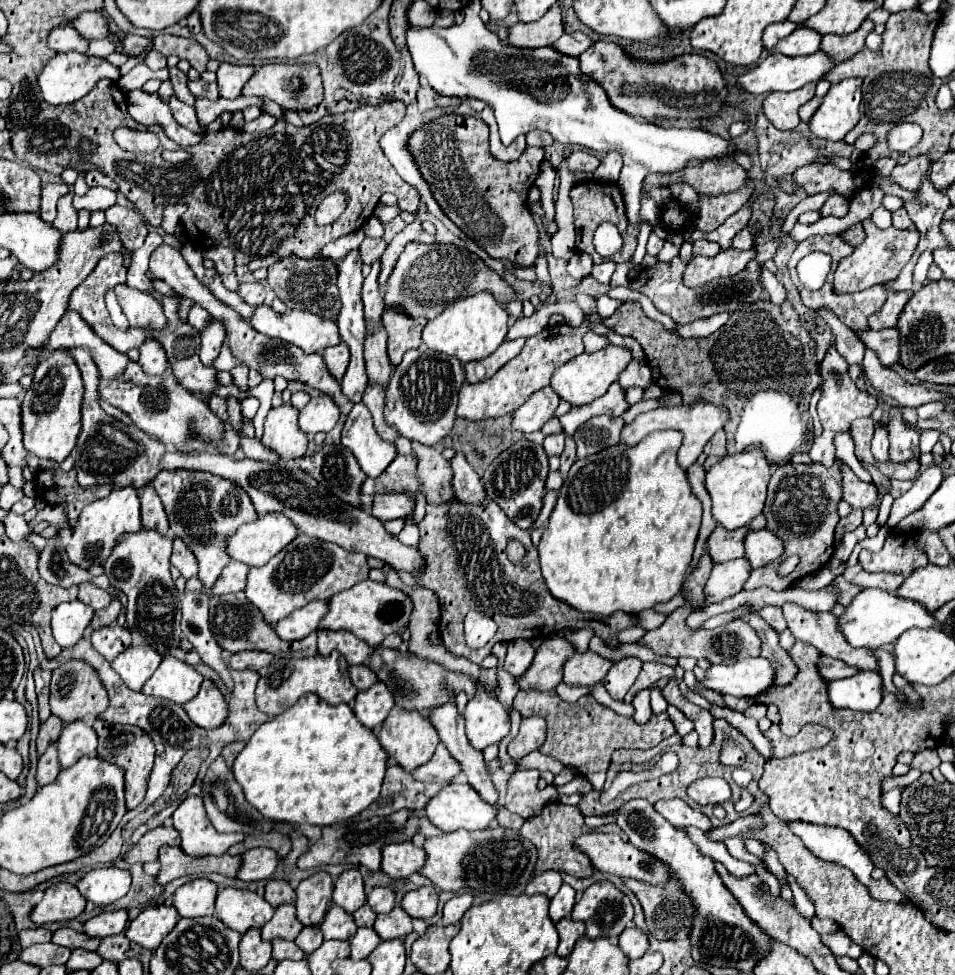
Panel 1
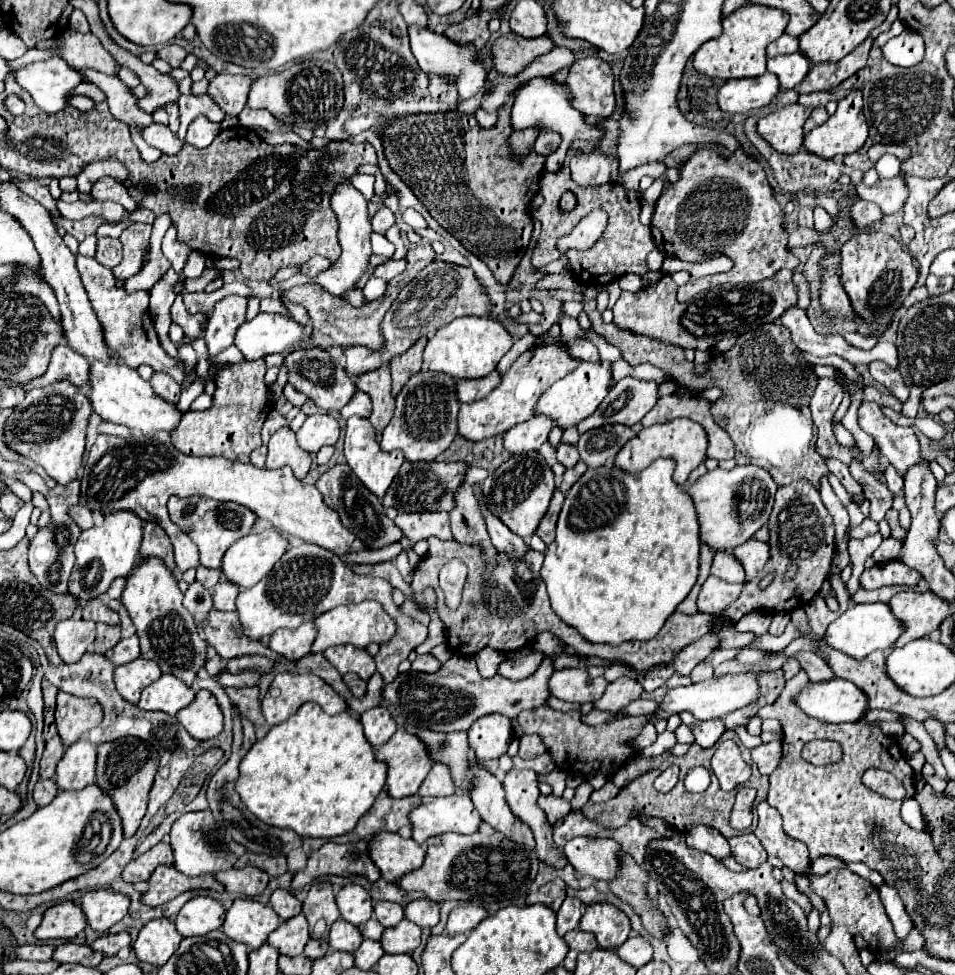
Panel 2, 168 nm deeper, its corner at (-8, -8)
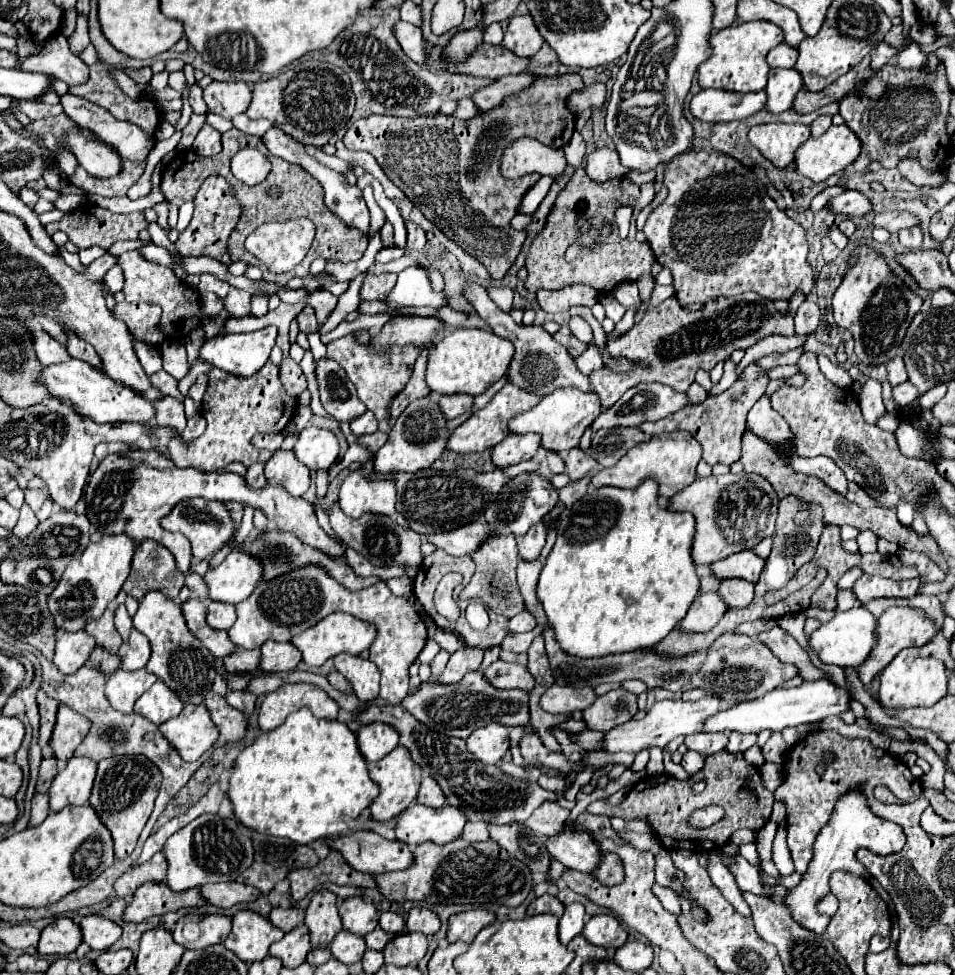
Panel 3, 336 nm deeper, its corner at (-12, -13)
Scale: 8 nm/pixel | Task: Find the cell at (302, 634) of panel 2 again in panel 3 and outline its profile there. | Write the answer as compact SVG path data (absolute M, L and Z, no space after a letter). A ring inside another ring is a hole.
M265 641L261 645L261 661L259 669L267 673L279 673L279 671L291 671L301 661L299 651L291 643L275 643Z

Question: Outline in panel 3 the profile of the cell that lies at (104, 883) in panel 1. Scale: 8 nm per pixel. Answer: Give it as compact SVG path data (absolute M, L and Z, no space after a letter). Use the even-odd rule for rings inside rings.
M89 915L81 921L81 933L93 951L107 951L121 937L121 927L105 917Z

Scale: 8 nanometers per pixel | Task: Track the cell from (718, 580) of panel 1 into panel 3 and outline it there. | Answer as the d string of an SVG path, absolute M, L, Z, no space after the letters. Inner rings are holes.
M703 593L695 597L695 601L689 607L687 617L679 623L679 633L705 633L717 621L723 617L727 605L723 605L723 599L717 593Z

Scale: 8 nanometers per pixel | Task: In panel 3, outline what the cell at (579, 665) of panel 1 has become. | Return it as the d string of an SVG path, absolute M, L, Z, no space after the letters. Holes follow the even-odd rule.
M551 685L543 693L539 705L547 713L573 713L573 711L583 711L595 701L595 693L591 687L559 687Z

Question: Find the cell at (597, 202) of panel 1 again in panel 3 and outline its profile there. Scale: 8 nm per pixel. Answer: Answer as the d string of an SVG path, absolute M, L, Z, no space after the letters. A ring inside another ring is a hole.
M583 167L575 169L575 175L567 183L567 187L559 193L545 227L541 233L533 239L531 249L527 253L527 271L529 277L523 283L529 293L537 293L539 289L557 291L573 283L587 283L597 291L611 291L623 281L635 281L639 275L649 273L651 265L655 263L655 257L651 253L649 245L643 245L635 241L635 231L627 239L619 239L615 231L615 207L619 205L631 205L635 211L641 211L645 205L649 205L655 197L653 183L635 185L627 177L617 177L607 183L597 183L589 179ZM605 223L611 223L613 231L611 235L601 241L597 247L591 247L599 239L599 229ZM571 243L581 243L585 251L581 253L583 259L565 261L565 251Z

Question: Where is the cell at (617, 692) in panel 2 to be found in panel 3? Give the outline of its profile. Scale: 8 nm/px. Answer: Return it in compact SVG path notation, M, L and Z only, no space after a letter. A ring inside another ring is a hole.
M615 689L605 693L603 697L597 697L595 703L583 711L583 721L587 729L607 733L607 729L613 729L633 719L635 713L637 713L637 695L625 689Z

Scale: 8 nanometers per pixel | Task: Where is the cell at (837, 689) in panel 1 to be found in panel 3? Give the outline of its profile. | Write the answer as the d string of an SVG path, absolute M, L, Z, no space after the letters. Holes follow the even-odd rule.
M829 681L801 683L799 687L785 689L777 687L755 701L743 701L739 705L727 707L705 719L701 733L761 733L761 731L783 731L785 727L797 727L803 723L813 723L829 715L841 715L849 709L849 693Z

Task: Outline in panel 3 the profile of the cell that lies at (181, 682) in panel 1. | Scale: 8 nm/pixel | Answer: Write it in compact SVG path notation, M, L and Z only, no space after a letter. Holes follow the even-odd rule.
M161 681L153 683L151 689L147 689L135 703L135 713L147 717L155 725L165 723L171 717L177 717L181 709L183 709L183 703Z

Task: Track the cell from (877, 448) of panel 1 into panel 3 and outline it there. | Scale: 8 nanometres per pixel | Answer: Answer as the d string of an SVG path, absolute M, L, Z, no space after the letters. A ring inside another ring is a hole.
M901 501L899 507L897 507L897 519L899 519L899 523L903 527L911 527L913 517L915 517L915 511L911 509L911 505L907 505L907 501Z

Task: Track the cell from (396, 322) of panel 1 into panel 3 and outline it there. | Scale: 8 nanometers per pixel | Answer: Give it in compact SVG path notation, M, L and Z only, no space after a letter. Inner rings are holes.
M423 349L421 355L417 357L415 367L413 367L413 375L411 375L407 387L405 387L403 393L397 395L395 401L393 401L393 409L391 409L391 419L393 419L393 421L403 413L403 409L405 409L411 401L429 395L429 389L427 389L427 383L425 383L425 361L427 361L427 349Z

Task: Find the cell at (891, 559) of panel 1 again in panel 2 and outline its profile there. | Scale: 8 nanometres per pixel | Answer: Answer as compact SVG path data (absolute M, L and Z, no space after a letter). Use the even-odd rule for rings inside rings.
M889 560L885 564L877 564L861 574L861 586L865 590L889 586L889 584L905 584L915 586L921 580L921 574L903 564L901 560Z

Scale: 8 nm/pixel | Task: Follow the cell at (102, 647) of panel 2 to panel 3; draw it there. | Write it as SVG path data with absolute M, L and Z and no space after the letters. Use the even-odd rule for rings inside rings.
M95 647L95 651L91 653L91 657L89 657L89 663L95 667L95 669L99 669L99 671L103 671L105 675L111 675L115 669L119 669L119 657L117 655L111 655L111 653L107 653L105 649L99 649L99 647Z

